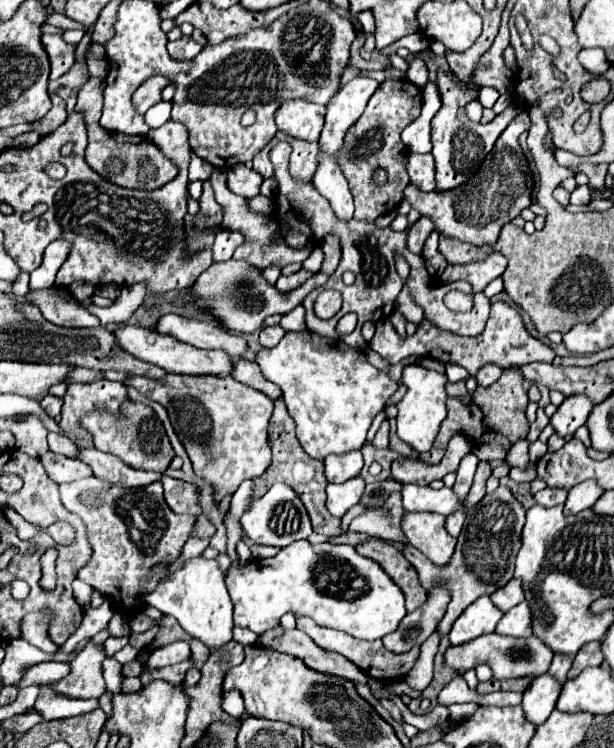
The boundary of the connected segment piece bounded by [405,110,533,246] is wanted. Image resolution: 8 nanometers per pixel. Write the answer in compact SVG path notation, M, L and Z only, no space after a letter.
M523 110L503 130L493 152L489 154L489 158L485 158L481 170L477 170L469 186L461 186L461 190L449 190L449 194L435 194L435 192L421 192L413 184L409 184L405 188L405 200L421 216L427 216L441 236L479 246L493 244L501 232L501 226L517 218L519 212L531 204L533 174L529 174L529 164L517 142L521 132L527 132L529 128L531 118Z

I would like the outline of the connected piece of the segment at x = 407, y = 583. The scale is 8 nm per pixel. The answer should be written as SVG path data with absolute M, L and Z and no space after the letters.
M373 540L367 544L359 544L357 550L363 556L377 560L383 566L383 570L393 578L393 582L403 590L407 600L407 612L413 612L425 604L427 596L425 590L421 590L417 570L413 570L413 566L403 558L399 548L385 544L383 540Z

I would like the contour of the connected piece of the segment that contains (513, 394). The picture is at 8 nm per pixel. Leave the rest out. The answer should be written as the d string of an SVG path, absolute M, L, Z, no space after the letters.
M511 368L505 370L503 376L493 386L477 386L475 392L469 392L469 400L463 402L461 398L447 398L447 420L441 424L441 430L435 438L435 444L429 452L419 454L419 458L427 464L437 464L441 460L441 454L447 448L449 438L455 434L465 436L473 444L499 444L503 448L511 448L515 442L525 440L529 432L529 420L525 416L525 408L529 404L527 390L529 382L521 382L521 376Z

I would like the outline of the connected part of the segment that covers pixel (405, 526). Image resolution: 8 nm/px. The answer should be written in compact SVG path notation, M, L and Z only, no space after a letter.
M407 512L401 518L401 530L407 540L417 550L421 550L433 564L449 564L457 538L453 538L445 530L445 516L437 512Z

